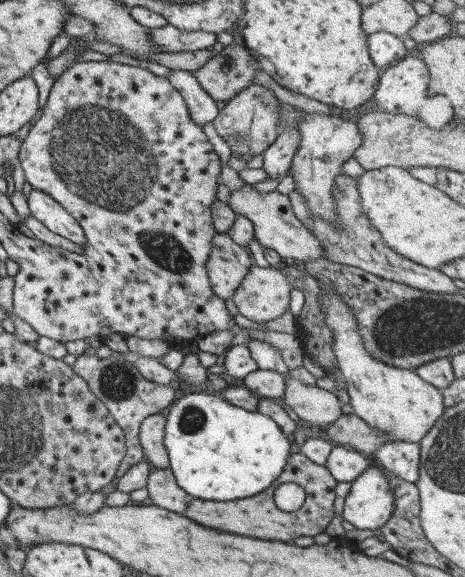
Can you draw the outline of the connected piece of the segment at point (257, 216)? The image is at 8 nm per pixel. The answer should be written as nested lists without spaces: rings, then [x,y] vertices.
[[[244,185],[238,190],[229,191],[227,206],[235,212],[235,215],[241,214],[252,224],[254,240],[259,243],[262,249],[273,250],[284,261],[314,260],[315,258],[324,258],[324,249],[299,222],[292,213],[288,196],[278,191],[257,192],[249,185]]]

